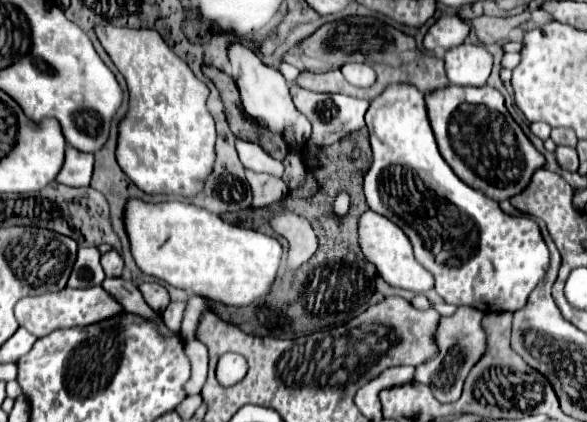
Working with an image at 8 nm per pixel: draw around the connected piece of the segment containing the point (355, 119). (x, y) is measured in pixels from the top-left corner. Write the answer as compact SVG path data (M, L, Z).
M291 86L291 98L295 102L295 108L307 116L307 120L313 124L313 134L311 134L311 144L319 146L319 144L333 144L337 142L341 136L363 128L365 126L365 112L369 108L367 100L359 100L353 96L345 96L345 94L317 94L299 86Z

